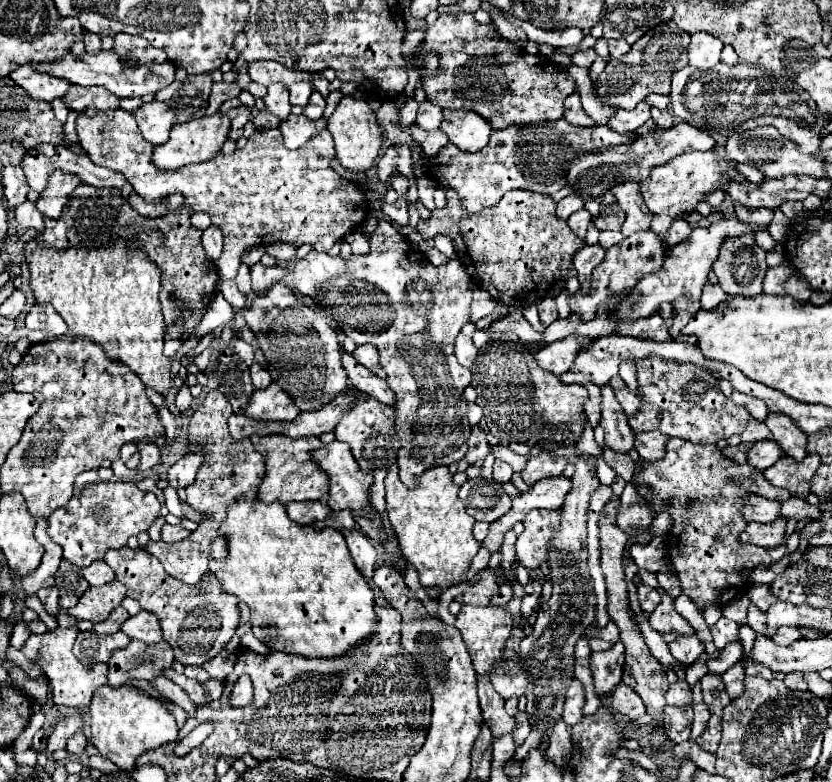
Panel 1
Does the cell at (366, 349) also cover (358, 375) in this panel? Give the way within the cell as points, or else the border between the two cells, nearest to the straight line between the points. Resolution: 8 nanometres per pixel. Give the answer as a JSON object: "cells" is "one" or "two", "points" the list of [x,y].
{"cells":"two","points":[[352,354],[359,364],[368,368],[378,377],[386,379]]}

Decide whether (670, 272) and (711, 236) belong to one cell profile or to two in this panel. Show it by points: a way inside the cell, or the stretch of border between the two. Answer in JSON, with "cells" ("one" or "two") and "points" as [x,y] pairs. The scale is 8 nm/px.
{"cells":"one","points":[[690,254]]}

